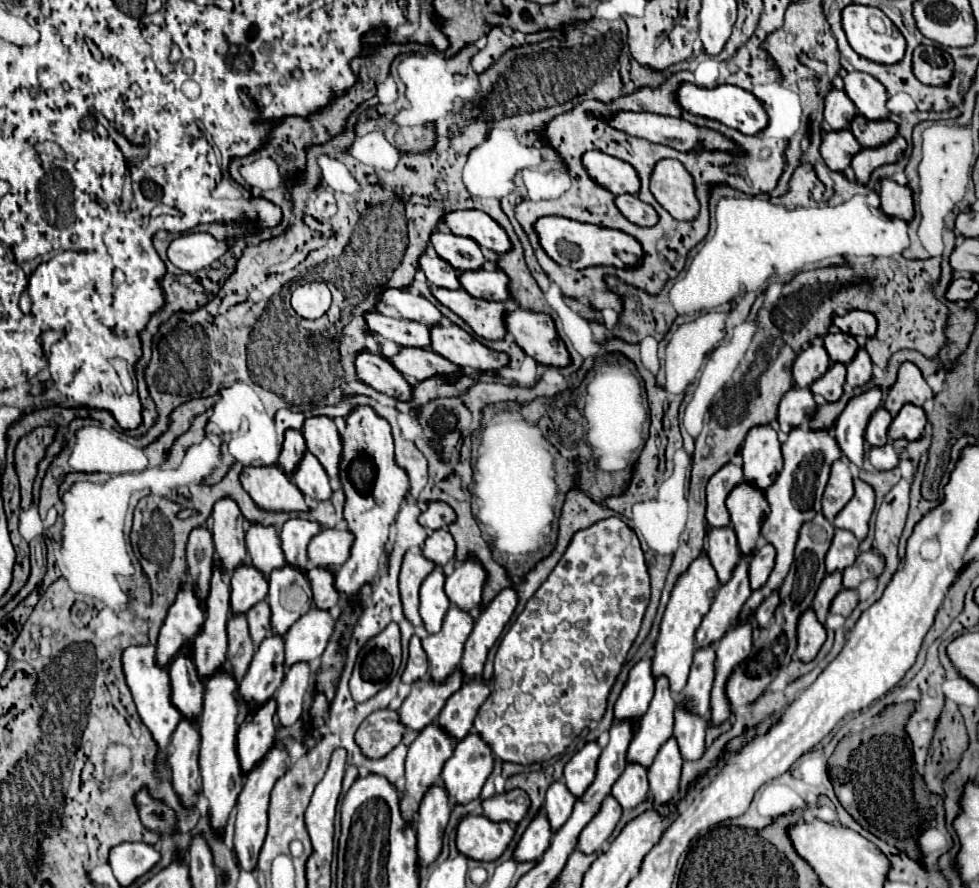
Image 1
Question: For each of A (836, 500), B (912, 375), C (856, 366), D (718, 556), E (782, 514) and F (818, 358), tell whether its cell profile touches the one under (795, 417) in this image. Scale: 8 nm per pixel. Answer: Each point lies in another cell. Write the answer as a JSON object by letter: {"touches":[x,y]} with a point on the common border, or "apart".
{"A":"apart","B":"apart","C":"apart","D":"apart","E":{"touches":[795,426]},"F":{"touches":[800,387]}}

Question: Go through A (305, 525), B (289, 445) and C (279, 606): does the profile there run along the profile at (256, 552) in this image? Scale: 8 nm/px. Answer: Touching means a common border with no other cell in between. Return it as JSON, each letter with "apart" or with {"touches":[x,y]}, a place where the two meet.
{"A":{"touches":[281,545]},"B":"apart","C":{"touches":[275,568]}}

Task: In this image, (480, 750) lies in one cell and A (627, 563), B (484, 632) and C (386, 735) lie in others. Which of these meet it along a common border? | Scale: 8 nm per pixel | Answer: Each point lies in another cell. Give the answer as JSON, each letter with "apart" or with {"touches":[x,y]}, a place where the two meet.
{"A":{"touches":[486,742]},"B":"apart","C":"apart"}

